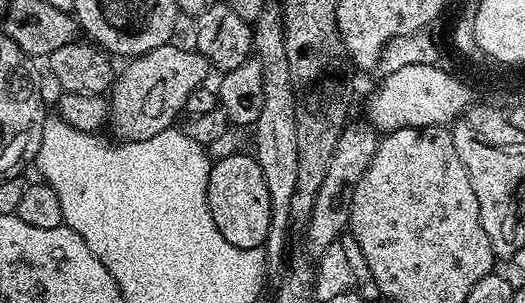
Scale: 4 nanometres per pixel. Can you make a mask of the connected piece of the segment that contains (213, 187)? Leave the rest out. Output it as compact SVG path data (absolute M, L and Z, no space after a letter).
M234 152L214 161L209 174L207 187L209 214L213 214L213 222L217 222L217 230L225 237L225 242L233 242L233 246L242 248L263 248L267 243L271 211L269 210L269 190L265 186L265 174L261 174L261 166L255 161L254 155Z

